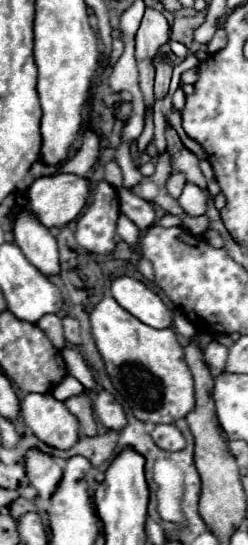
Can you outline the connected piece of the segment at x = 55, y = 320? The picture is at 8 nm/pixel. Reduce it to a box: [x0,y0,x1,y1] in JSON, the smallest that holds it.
[36,314,66,350]

